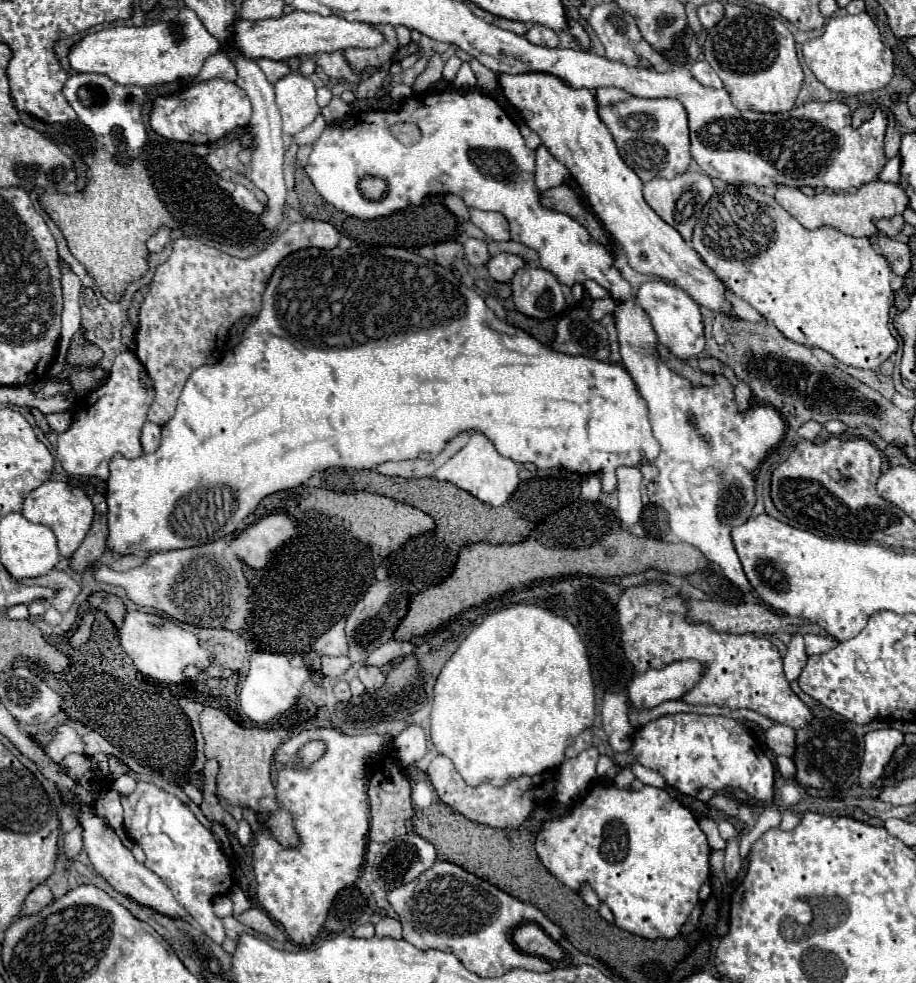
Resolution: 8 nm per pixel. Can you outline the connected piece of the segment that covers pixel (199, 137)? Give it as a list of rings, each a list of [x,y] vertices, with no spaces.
[[[211,79],[205,83],[195,83],[193,87],[173,97],[155,99],[149,125],[155,133],[167,139],[183,143],[215,143],[235,127],[245,127],[249,123],[249,117],[251,117],[251,103],[247,93],[243,93],[243,89],[237,83]]]

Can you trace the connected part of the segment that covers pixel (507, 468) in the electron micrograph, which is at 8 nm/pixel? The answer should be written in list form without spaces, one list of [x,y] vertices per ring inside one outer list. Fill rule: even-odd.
[[[475,431],[473,437],[469,439],[469,443],[457,455],[453,455],[445,465],[441,465],[435,471],[435,479],[449,481],[449,483],[457,485],[459,489],[469,491],[471,495],[475,495],[483,503],[497,507],[497,505],[506,504],[515,489],[523,482],[517,477],[517,473],[519,473],[519,469],[517,469],[515,461],[501,457],[489,439],[483,433]]]

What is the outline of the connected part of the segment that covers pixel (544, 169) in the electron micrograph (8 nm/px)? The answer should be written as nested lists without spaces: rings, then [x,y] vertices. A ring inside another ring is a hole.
[[[543,145],[535,151],[535,185],[539,191],[557,187],[569,179],[569,171]]]

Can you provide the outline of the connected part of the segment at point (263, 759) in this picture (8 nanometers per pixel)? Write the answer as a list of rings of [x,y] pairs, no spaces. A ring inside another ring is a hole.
[[[205,707],[201,713],[201,729],[205,735],[205,755],[209,759],[219,761],[219,777],[217,777],[217,795],[227,799],[231,805],[249,807],[257,813],[271,813],[267,819],[269,829],[285,847],[295,847],[299,843],[293,827],[293,819],[287,811],[283,811],[275,801],[275,787],[271,783],[271,761],[275,757],[277,747],[287,737],[289,729],[257,729],[257,727],[241,727],[233,717],[223,709]]]

